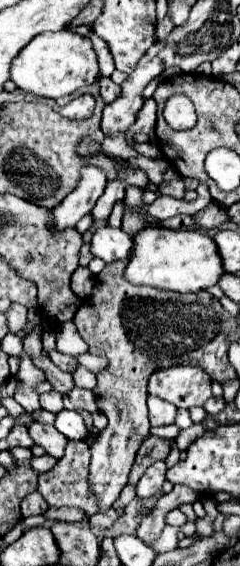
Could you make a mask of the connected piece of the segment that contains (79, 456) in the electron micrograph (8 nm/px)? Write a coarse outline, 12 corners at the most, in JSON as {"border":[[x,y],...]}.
{"border":[[68,441],[64,457],[38,475],[49,506],[99,512],[90,495],[86,441]]}

